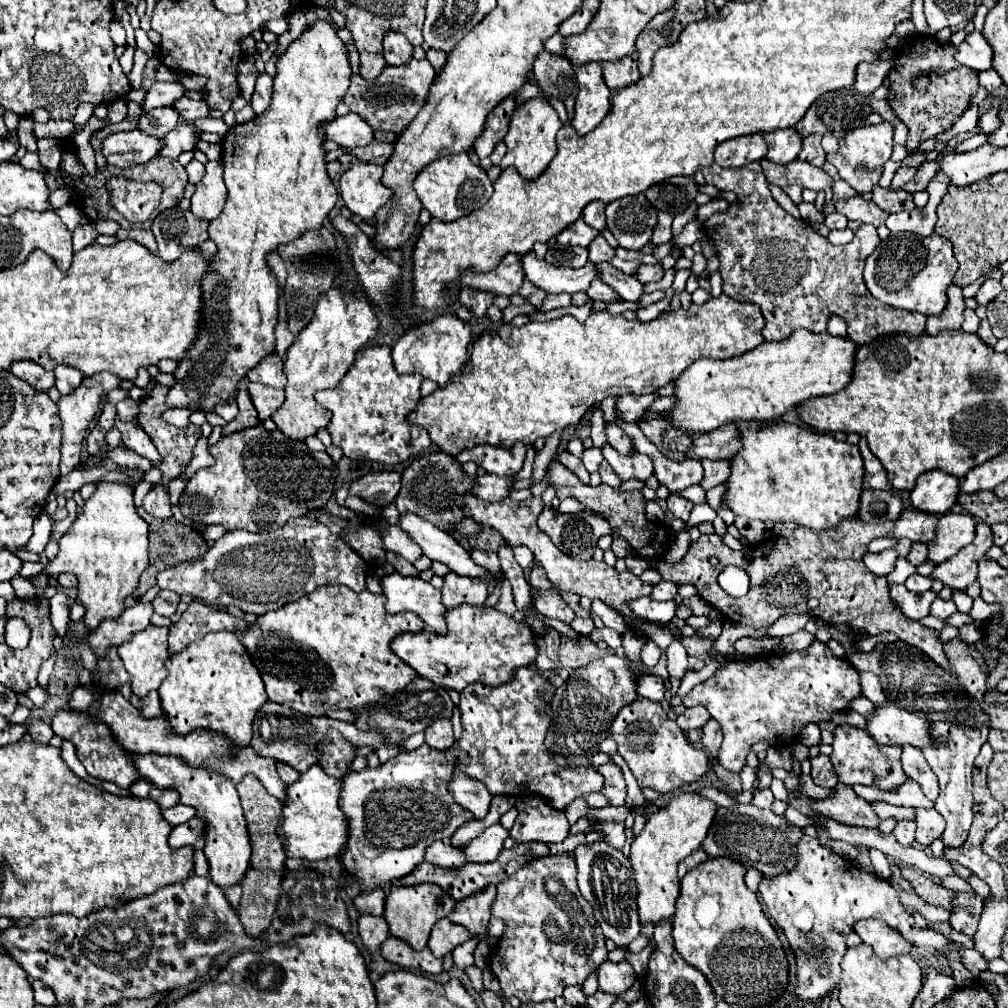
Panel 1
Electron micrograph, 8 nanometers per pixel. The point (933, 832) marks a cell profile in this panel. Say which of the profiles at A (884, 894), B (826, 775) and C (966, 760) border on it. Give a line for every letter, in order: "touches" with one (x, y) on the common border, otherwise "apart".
A: apart
B: apart
C: touches (942, 818)

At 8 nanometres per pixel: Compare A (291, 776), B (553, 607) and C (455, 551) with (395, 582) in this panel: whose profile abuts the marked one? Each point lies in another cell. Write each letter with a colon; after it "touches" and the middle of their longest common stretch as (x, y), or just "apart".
A: apart
B: apart
C: apart

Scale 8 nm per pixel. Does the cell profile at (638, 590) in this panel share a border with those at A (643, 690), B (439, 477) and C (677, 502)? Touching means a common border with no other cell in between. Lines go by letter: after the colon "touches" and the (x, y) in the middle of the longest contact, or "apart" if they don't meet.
A: apart
B: touches (463, 503)
C: apart

